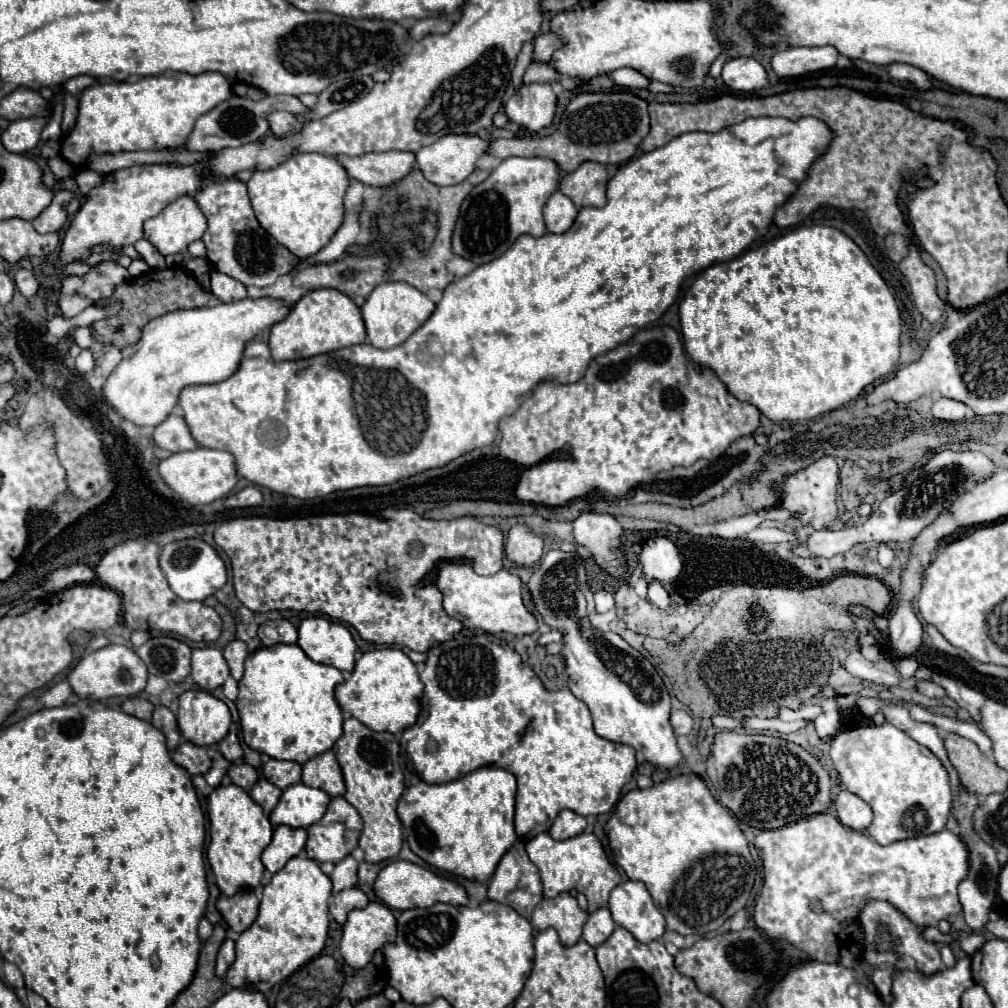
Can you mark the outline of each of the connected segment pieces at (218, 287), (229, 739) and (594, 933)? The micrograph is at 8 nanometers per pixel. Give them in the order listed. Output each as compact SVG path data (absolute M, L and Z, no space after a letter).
M211 270L211 292L221 300L221 302L237 302L247 298L247 290L241 282L237 282L235 278L219 272L219 270Z
M229 732L221 742L219 742L219 750L221 754L229 760L229 762L237 762L243 758L243 750L239 744L239 738L235 732Z
M599 908L593 914L589 914L587 924L583 926L583 938L591 946L599 946L611 936L613 930L615 930L615 922L611 918L609 908Z

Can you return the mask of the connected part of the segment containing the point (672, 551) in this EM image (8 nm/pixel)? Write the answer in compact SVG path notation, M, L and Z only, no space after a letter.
M667 536L651 538L643 544L641 552L643 576L647 582L659 580L669 592L673 592L673 584L683 568L683 560L675 542Z

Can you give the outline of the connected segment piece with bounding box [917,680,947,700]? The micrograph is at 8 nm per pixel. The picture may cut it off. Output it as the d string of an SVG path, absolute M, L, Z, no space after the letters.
M919 682L919 688L917 688L919 692L923 692L925 696L929 696L929 698L939 698L939 700L943 700L947 694L945 694L945 690L941 688L941 686L937 686L937 684L933 684L933 682Z

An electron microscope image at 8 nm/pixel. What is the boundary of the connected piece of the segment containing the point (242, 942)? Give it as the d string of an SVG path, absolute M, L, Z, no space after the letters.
M301 856L291 858L279 872L273 874L271 882L265 886L261 906L259 906L259 916L235 942L237 960L227 970L225 980L233 988L257 990L265 982L273 986L273 984L285 980L291 972L295 972L309 960L313 960L315 956L319 956L325 946L327 930L329 930L329 910L327 910L329 896L331 896L331 880L327 874L321 872L317 862L311 858L301 858Z

